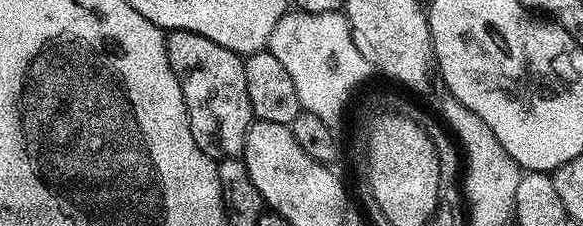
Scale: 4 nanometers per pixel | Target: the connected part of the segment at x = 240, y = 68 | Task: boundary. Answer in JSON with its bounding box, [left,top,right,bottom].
[167,29,255,159]

